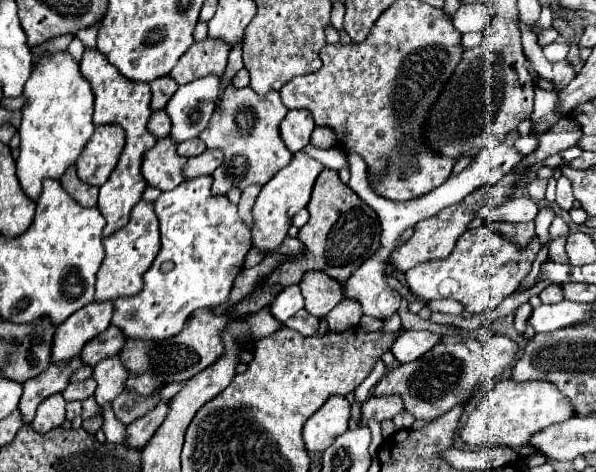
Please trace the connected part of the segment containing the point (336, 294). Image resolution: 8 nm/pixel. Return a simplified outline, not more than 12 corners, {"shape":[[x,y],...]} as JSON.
{"shape":[[306,273],[306,311],[326,317],[344,299],[342,283]]}

